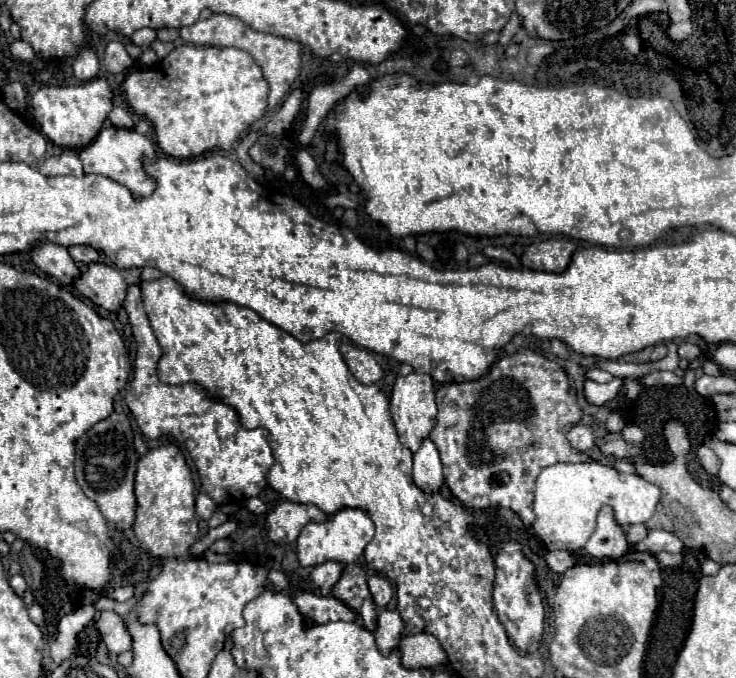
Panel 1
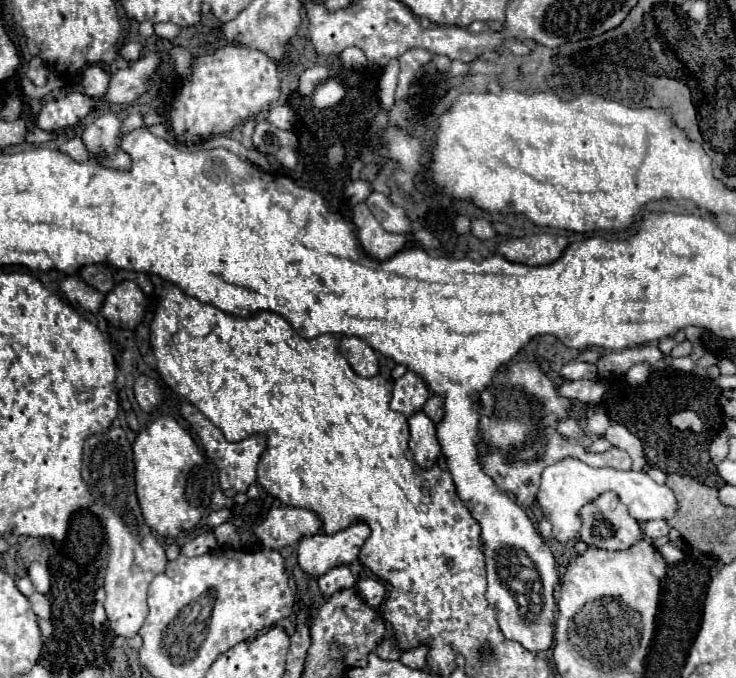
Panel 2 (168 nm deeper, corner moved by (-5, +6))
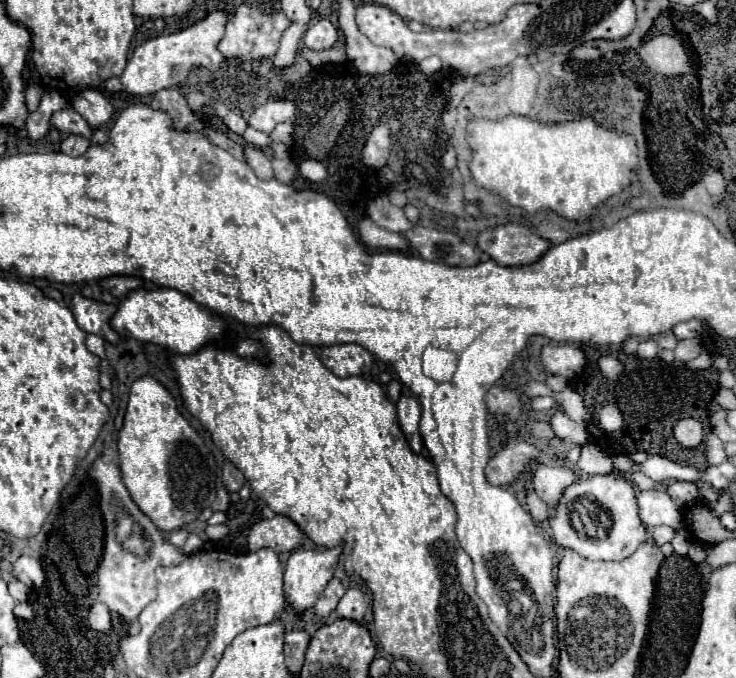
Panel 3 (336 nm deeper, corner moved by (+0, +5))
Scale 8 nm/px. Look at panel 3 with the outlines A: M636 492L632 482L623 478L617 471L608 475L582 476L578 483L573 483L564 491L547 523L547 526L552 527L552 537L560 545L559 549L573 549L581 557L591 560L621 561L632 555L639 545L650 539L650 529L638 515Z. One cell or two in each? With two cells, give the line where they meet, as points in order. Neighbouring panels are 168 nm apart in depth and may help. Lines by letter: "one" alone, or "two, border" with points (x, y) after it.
A: one

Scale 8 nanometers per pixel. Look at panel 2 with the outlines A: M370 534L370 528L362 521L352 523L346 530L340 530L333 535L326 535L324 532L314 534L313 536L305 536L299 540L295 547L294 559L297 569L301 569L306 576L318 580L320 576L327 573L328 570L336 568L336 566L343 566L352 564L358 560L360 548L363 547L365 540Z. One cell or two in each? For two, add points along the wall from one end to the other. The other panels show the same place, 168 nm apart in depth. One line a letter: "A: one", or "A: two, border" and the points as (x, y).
A: one

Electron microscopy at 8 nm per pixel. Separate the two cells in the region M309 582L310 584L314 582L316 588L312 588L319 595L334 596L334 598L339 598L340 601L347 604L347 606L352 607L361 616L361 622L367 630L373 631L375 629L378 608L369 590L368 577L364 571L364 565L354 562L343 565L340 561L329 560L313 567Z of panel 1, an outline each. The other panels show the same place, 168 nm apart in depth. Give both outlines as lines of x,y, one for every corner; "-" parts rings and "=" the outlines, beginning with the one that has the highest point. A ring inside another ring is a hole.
329,560
313,567
310,584
314,582
312,587
314,592
322,596
331,595
332,587
340,579
344,565
340,561
=
354,562
344,565
340,579
332,587
331,596
352,607
361,616
367,630
375,629
378,608
369,590
364,565

